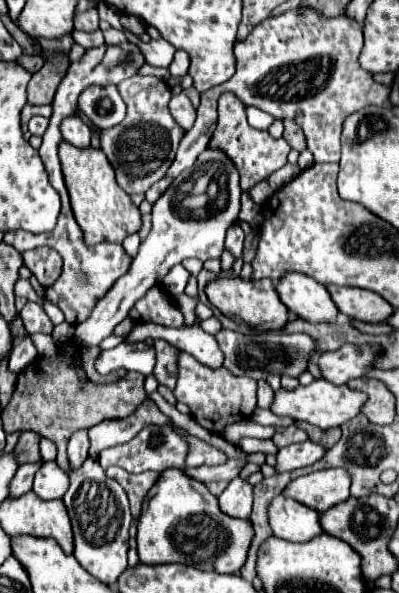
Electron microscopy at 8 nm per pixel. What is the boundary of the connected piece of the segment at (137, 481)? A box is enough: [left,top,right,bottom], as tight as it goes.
[106,468,160,520]

